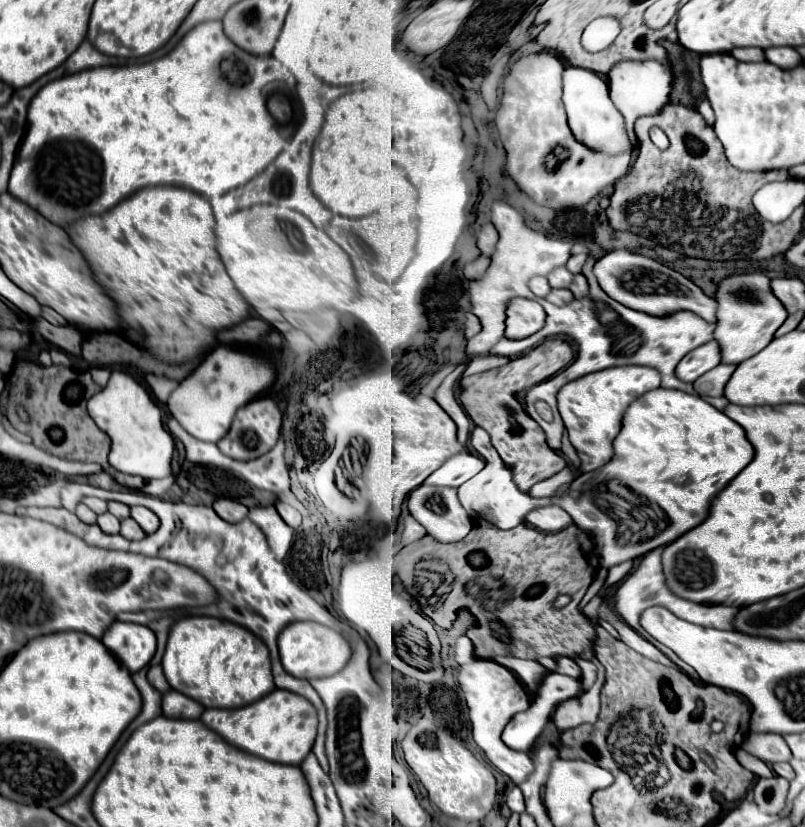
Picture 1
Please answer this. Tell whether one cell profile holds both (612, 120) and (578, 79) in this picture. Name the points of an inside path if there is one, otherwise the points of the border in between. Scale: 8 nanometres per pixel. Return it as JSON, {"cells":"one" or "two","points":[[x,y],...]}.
{"cells":"one","points":[[597,100]]}

